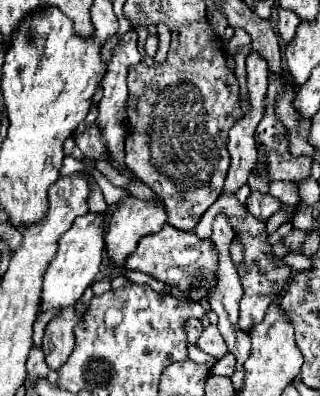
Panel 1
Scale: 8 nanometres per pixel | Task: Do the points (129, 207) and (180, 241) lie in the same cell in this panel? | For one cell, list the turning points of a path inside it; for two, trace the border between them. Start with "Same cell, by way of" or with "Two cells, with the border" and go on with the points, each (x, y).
Two cells, with the border (123, 268), (126, 258), (136, 251), (138, 242), (144, 236), (159, 232), (167, 223)

